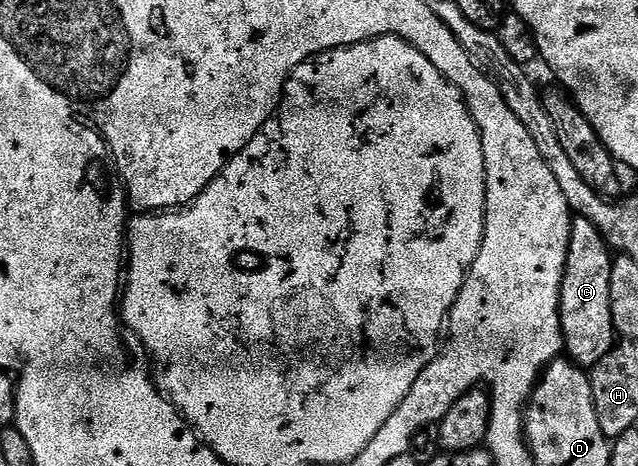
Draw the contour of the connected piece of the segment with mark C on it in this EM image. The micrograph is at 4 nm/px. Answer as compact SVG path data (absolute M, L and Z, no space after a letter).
M578 215L571 226L571 242L561 283L561 338L564 351L582 366L595 366L607 358L615 343L611 318L613 261L603 234L599 234L597 227L587 217Z

